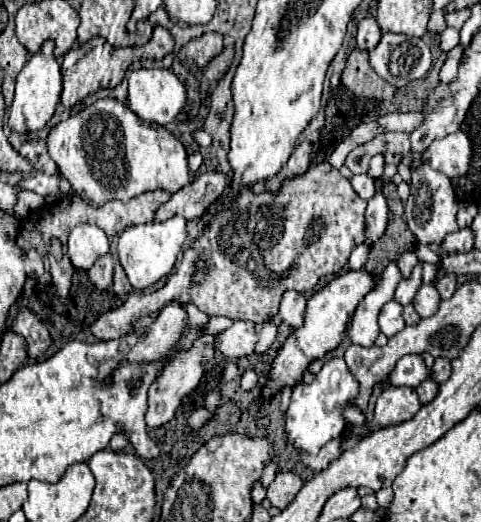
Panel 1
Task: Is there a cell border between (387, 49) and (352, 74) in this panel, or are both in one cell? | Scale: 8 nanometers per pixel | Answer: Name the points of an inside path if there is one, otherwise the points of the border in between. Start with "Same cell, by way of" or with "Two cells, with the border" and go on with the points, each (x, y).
Two cells, with the border (368, 52), (370, 64), (375, 73), (387, 81), (387, 83), (397, 88)

